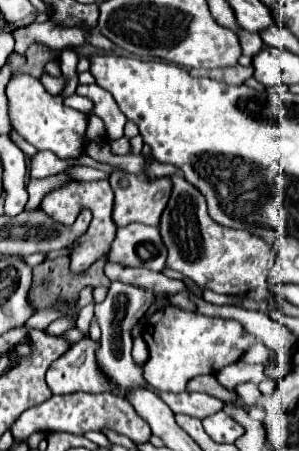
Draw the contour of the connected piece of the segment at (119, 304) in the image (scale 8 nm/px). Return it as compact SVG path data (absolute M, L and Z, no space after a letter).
M111 281L107 299L103 303L95 305L95 317L97 317L99 325L103 327L103 337L101 337L101 347L99 347L99 365L103 365L103 371L109 377L119 379L123 389L131 389L131 385L145 383L141 377L141 367L137 367L131 357L131 347L133 347L131 329L149 311L149 305L153 301L155 301L153 293L139 285L125 285L121 281Z

